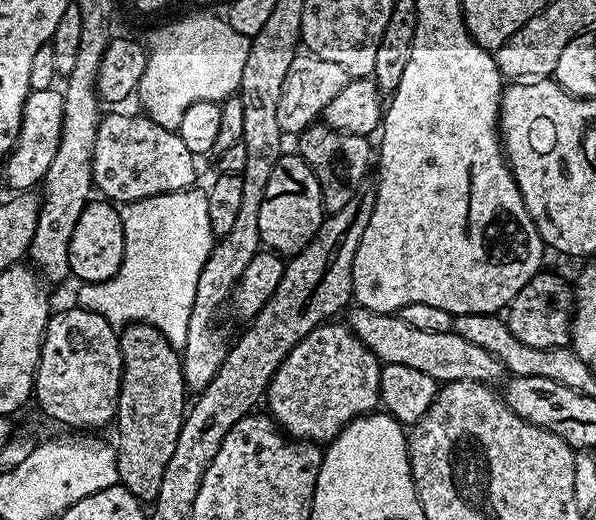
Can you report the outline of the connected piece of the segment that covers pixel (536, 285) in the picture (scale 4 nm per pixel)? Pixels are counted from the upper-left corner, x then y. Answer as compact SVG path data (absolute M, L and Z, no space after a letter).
M540 272L534 274L529 280L529 284L525 284L525 288L521 288L519 295L507 307L505 317L509 332L513 332L513 336L517 336L517 340L521 340L523 344L529 344L531 348L557 348L571 344L571 320L574 309L575 296L572 283L566 282L559 274Z

